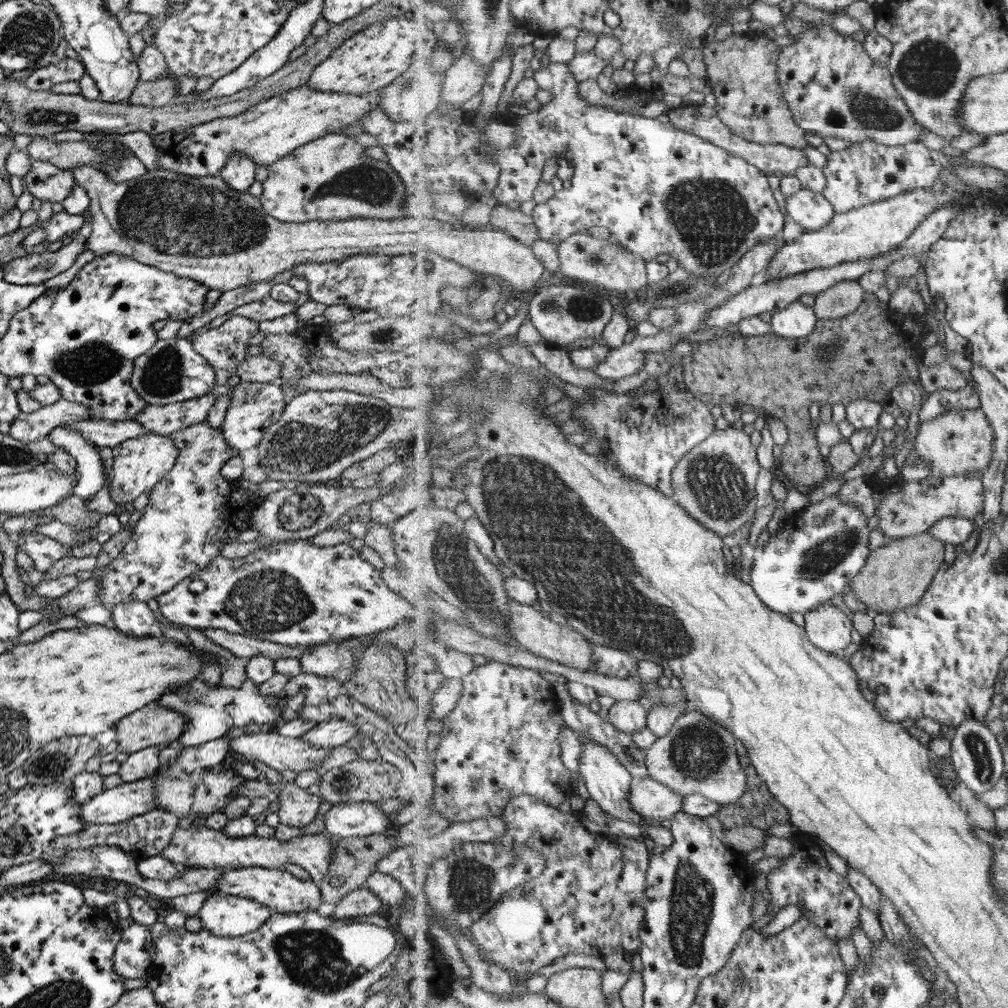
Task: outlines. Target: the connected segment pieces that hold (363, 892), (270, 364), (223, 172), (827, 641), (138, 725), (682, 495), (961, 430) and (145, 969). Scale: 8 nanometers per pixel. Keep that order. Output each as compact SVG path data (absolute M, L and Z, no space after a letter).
M359 888L345 893L335 904L331 919L352 919L382 913L381 901L369 889Z
M259 353L245 356L236 366L236 375L241 381L271 383L276 382L282 371L282 364Z
M231 153L219 171L219 177L234 191L247 193L248 186L254 181L256 164L243 153Z
M829 600L803 615L804 627L807 628L806 623L809 623L809 630L813 632L809 632L809 636L813 636L811 642L817 648L840 655L847 646L851 646L853 620L833 606Z
M155 703L147 704L112 726L117 736L116 752L131 753L145 747L174 744L184 731L186 719Z
M731 427L715 430L675 468L672 473L674 498L695 520L725 538L755 518L755 482L761 471L757 448L747 432Z
M965 409L962 411L947 411L945 414L927 422L920 422L918 435L914 445L921 459L931 463L933 477L963 476L965 472L975 472L982 475L991 468L995 456L995 429L987 419L985 411Z
M132 922L122 930L112 956L112 968L121 979L147 977L151 963L147 949L152 943L150 928Z

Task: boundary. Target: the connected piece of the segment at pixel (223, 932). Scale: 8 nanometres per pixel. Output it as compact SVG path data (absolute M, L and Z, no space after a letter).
M212 894L208 896L201 906L196 917L201 921L201 929L217 937L239 937L249 932L254 932L261 924L268 920L273 911L269 911L265 904L261 905L246 897L239 896L219 896Z

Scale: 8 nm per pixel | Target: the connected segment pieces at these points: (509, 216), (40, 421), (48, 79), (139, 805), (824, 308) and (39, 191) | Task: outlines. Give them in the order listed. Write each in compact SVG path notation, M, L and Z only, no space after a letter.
M498 204L491 213L490 226L531 246L539 239L539 228L532 215Z
M59 399L51 404L40 406L29 414L19 412L13 424L1 431L19 441L39 441L53 430L55 426L75 423L88 419L88 406Z
M64 57L37 68L23 81L28 90L49 91L57 83L73 80L78 82L85 74L84 66L78 59Z
M149 775L130 783L122 782L113 788L104 790L88 801L82 802L80 804L80 819L89 825L113 824L150 811L156 806L154 788L152 787L154 778L156 778L155 775Z
M844 280L816 296L814 311L819 319L834 319L857 310L866 297L859 281Z
M29 157L30 169L21 175L25 194L31 194L47 202L61 202L75 183L71 171L59 170L48 162Z

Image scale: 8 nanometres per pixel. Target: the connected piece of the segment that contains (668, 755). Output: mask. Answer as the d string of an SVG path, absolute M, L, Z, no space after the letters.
M688 711L664 737L646 749L646 765L652 779L684 796L699 793L721 805L737 802L747 790L747 773L740 763L736 736L701 712Z

